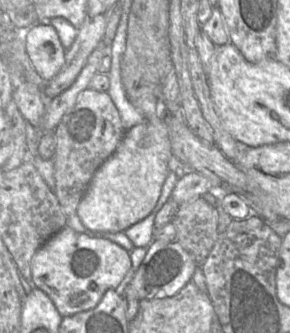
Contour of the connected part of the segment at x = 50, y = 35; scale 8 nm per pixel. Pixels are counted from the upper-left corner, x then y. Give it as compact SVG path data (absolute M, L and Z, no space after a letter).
M35 23L18 29L26 31L26 51L33 67L45 83L49 82L59 73L65 61L66 49L56 29L49 23Z

